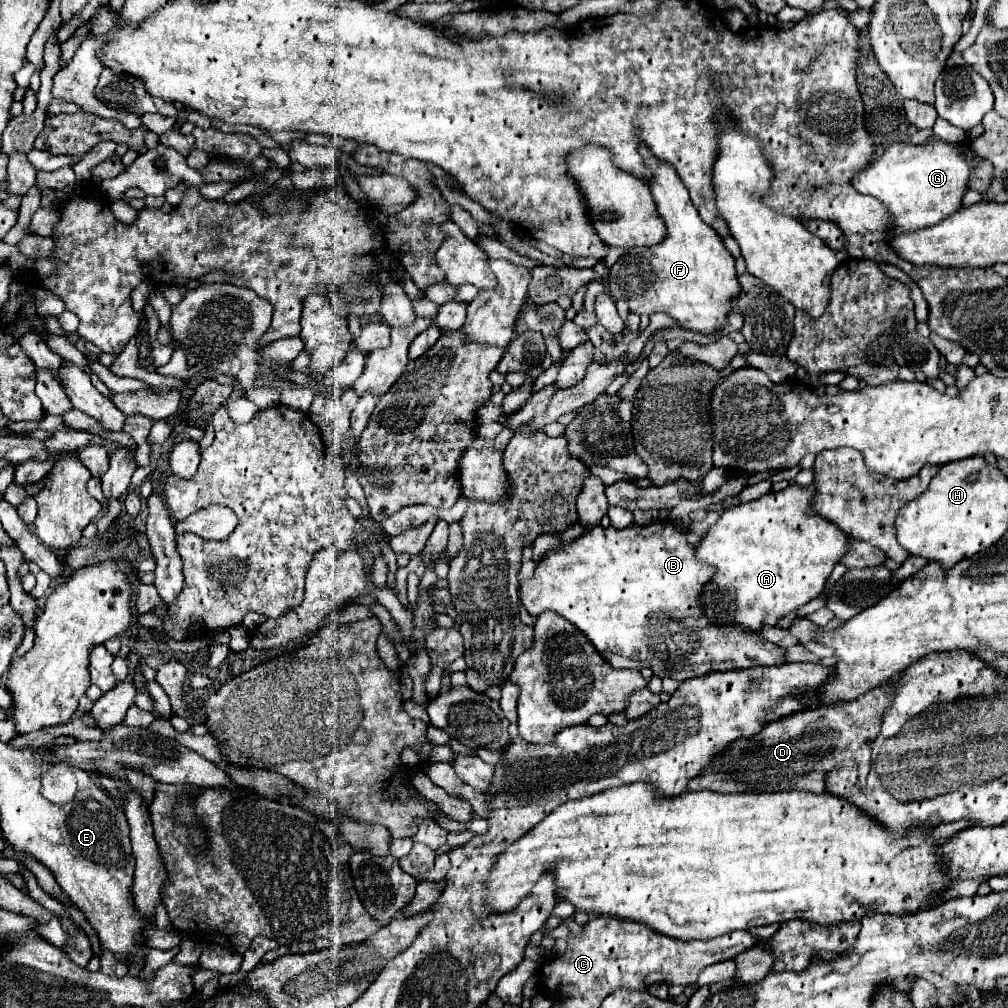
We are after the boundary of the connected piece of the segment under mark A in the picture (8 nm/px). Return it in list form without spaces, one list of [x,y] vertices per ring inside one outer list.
[[[790,484],[786,490],[768,492],[758,500],[724,510],[722,518],[710,528],[702,544],[696,548],[698,560],[718,568],[716,578],[704,588],[704,612],[708,620],[760,632],[764,626],[776,626],[780,618],[824,592],[832,568],[848,552],[848,534],[844,534],[844,530],[834,522],[812,514],[812,510],[808,510],[808,502],[812,502],[812,488]]]

